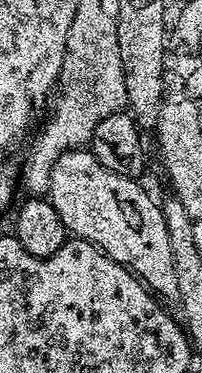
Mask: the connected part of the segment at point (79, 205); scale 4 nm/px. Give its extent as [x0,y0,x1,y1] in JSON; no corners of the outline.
[49,149,178,300]

